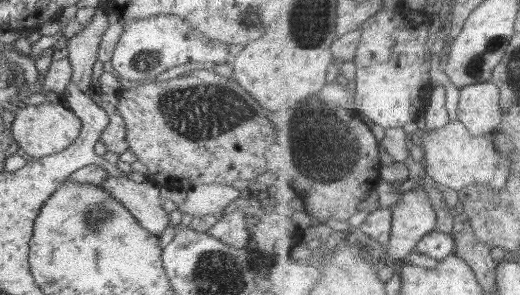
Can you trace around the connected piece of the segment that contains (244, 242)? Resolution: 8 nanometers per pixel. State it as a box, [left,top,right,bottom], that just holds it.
[205,210,251,248]

